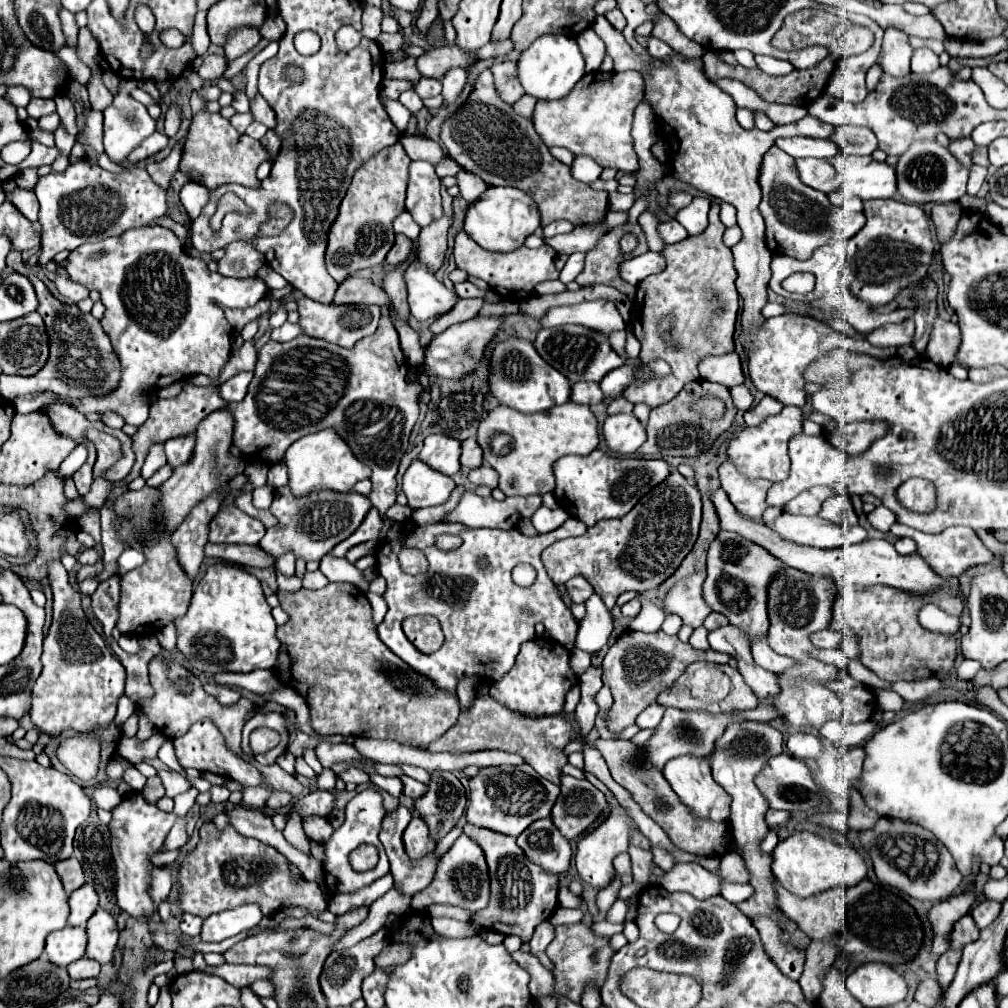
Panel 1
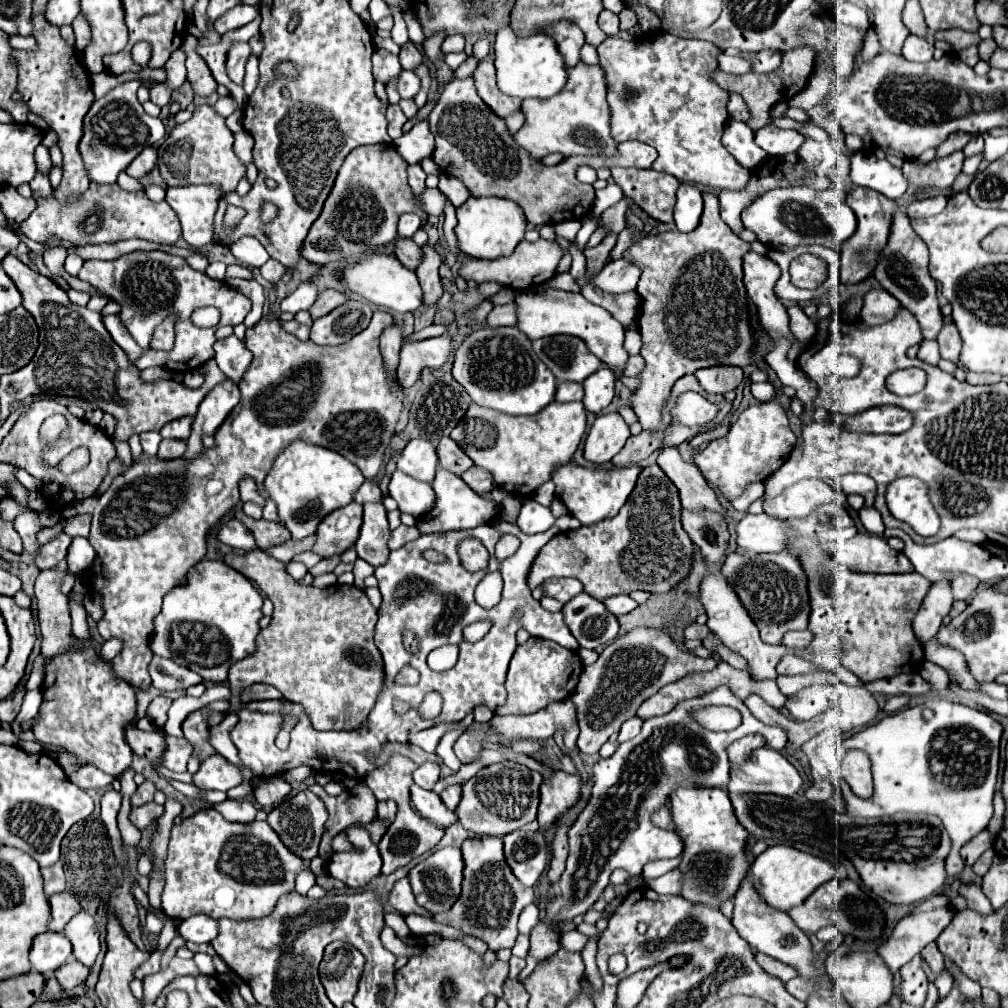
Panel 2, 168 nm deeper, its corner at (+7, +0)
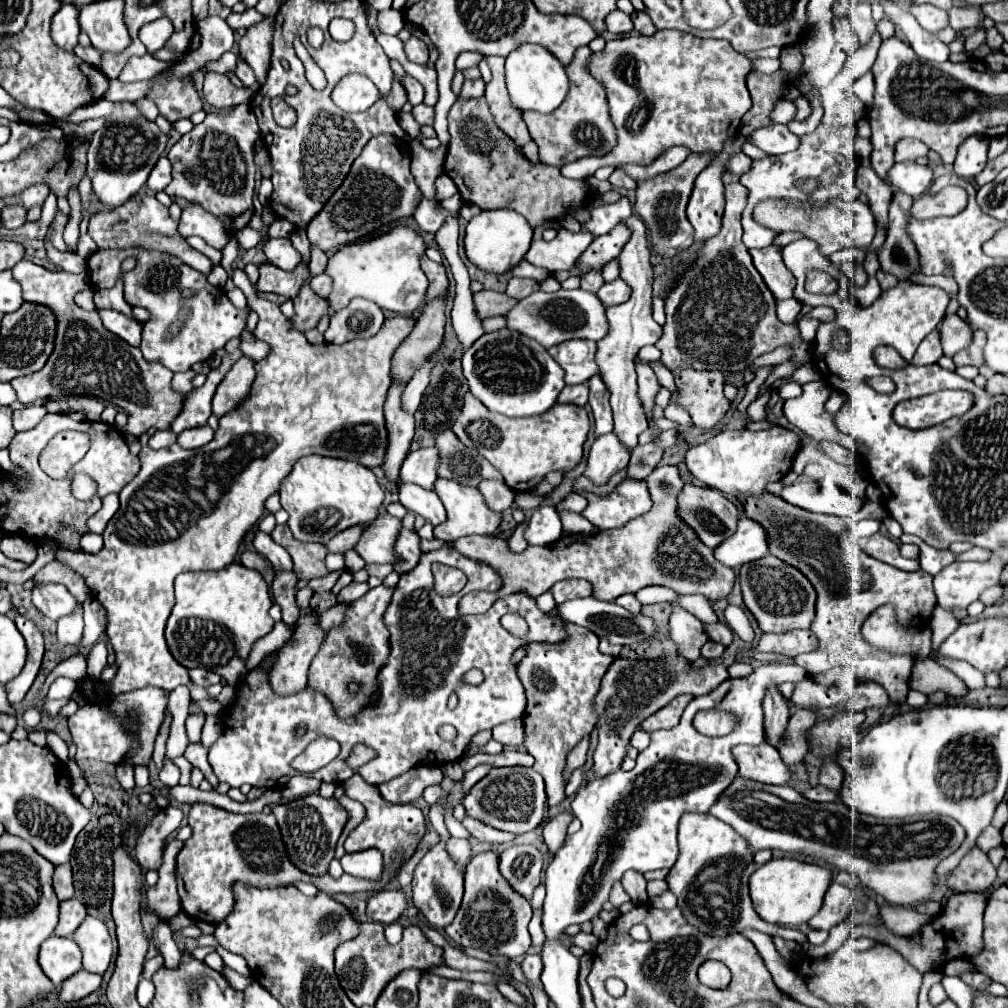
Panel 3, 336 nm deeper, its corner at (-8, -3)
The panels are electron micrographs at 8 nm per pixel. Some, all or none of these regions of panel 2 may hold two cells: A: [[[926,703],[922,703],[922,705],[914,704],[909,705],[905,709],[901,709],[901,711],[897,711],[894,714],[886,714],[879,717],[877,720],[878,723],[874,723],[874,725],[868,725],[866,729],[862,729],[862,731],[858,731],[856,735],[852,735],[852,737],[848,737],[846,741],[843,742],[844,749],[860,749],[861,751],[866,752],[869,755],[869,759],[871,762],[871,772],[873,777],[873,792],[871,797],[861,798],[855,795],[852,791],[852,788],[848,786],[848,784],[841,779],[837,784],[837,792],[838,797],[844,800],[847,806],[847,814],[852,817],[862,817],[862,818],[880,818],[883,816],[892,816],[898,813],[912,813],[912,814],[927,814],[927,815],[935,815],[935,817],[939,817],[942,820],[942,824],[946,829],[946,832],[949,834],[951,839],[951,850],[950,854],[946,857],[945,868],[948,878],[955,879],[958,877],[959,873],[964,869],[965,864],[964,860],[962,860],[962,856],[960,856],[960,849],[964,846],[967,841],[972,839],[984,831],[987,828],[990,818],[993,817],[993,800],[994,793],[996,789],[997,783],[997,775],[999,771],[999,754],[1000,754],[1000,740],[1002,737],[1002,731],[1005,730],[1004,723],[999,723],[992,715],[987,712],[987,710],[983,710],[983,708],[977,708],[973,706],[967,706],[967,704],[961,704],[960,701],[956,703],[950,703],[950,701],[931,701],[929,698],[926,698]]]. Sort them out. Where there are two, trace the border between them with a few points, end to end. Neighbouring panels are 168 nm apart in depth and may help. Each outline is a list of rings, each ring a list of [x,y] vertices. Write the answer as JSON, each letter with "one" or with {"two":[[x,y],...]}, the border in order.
{"A":"one"}

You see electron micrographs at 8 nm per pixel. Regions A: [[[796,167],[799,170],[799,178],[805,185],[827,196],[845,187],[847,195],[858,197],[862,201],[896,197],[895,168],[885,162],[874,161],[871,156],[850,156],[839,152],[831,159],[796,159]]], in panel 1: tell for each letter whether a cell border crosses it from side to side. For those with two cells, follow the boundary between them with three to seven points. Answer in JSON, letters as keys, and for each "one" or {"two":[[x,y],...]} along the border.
{"A":"one"}

